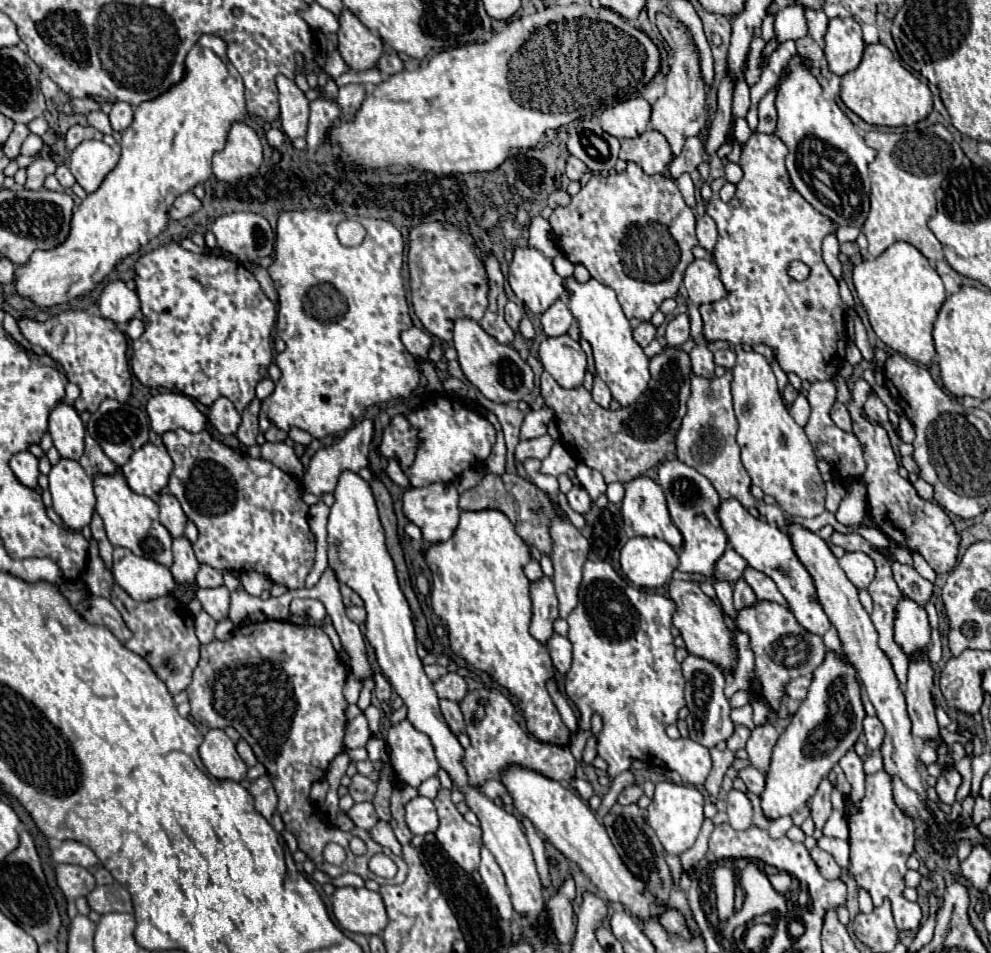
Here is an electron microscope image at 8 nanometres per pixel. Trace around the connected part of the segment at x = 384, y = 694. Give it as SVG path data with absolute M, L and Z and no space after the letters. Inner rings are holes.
M375 673L373 675L373 681L375 681L375 695L379 701L389 701L389 695L391 695L391 685L389 681L383 677L383 673Z

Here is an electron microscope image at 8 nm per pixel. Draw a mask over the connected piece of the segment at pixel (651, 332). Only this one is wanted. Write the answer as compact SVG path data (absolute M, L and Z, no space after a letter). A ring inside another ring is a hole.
M641 323L635 331L633 331L633 337L637 339L637 343L641 345L641 347L647 347L653 339L655 339L655 325L653 323Z

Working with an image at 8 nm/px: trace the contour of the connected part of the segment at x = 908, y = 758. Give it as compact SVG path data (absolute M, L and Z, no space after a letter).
M787 523L787 533L791 537L793 549L799 557L799 561L805 565L805 569L811 573L815 579L817 587L817 599L823 605L823 611L827 613L831 625L839 631L839 639L843 645L843 651L849 659L849 663L857 669L857 675L863 679L869 699L877 711L877 717L885 725L885 741L881 745L881 755L883 755L883 767L889 775L893 775L893 793L895 793L895 803L905 811L905 815L927 821L933 811L925 807L927 793L923 787L923 779L917 767L917 755L915 755L915 743L911 735L911 721L907 717L905 709L905 697L899 687L897 677L893 675L893 667L887 659L887 655L879 649L877 645L877 629L871 623L869 613L863 609L859 601L859 591L857 587L845 577L845 573L839 567L837 557L831 553L829 545L813 531L805 529L799 523Z

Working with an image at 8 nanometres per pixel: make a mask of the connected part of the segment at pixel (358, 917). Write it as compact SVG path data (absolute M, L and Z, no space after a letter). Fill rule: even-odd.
M365 887L335 889L333 915L343 929L361 935L381 935L389 921L381 895Z

